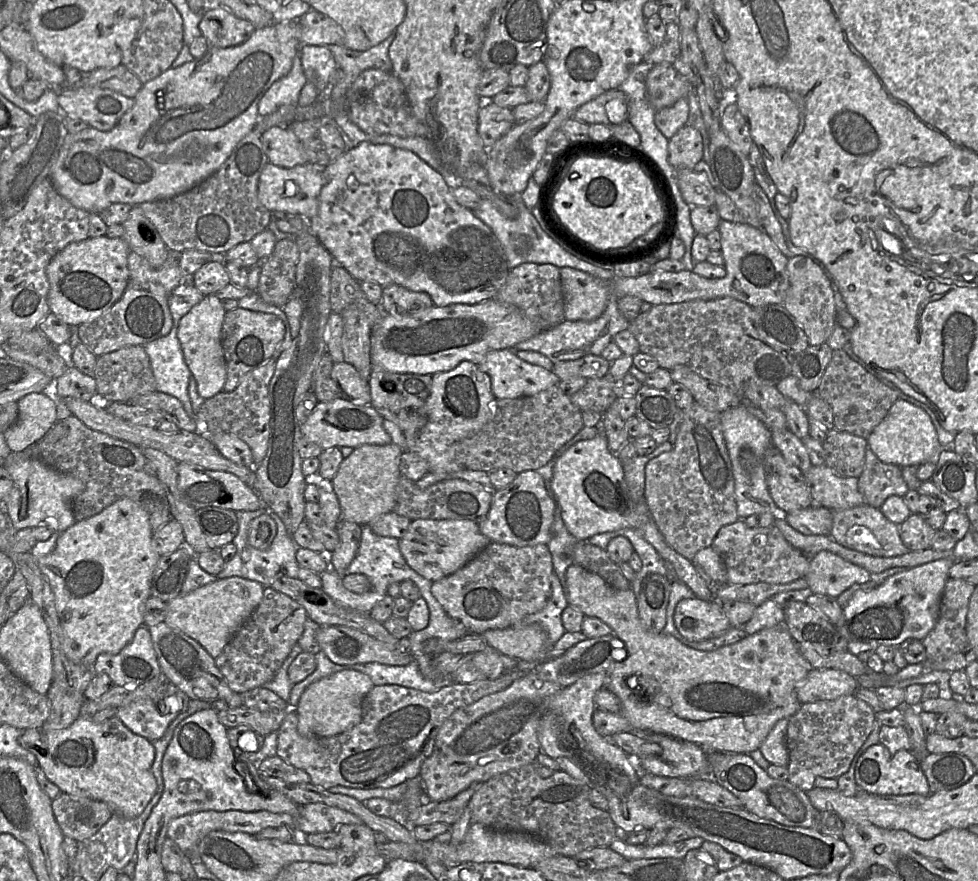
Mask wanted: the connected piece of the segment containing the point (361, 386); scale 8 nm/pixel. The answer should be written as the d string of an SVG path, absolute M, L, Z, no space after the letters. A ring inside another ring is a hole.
M347 362L334 363L330 378L342 392L342 399L354 405L370 405L368 380L363 379L354 366Z

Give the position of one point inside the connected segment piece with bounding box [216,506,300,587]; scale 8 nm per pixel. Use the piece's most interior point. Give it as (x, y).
(251, 563)

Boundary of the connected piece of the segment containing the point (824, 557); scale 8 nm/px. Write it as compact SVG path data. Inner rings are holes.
M820 551L810 557L809 570L805 575L812 594L825 594L838 597L853 584L869 581L872 574L842 557Z

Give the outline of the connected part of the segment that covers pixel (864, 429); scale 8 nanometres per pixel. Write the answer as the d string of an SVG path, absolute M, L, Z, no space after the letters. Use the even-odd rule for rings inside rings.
M843 349L834 350L832 359L813 394L824 399L833 410L834 428L863 437L865 440L886 417L891 406L899 399L897 393L878 377L854 361Z

